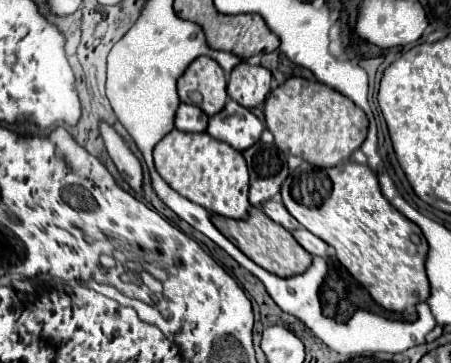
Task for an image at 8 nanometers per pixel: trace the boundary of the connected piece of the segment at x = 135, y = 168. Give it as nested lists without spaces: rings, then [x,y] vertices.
[[[99,120],[99,132],[103,136],[105,148],[111,156],[111,160],[115,162],[115,166],[119,168],[119,172],[123,174],[123,178],[127,180],[127,184],[141,192],[141,182],[143,182],[143,172],[141,172],[141,164],[137,160],[137,156],[129,150],[129,146],[125,144],[125,140],[115,132],[115,128],[103,120]]]

